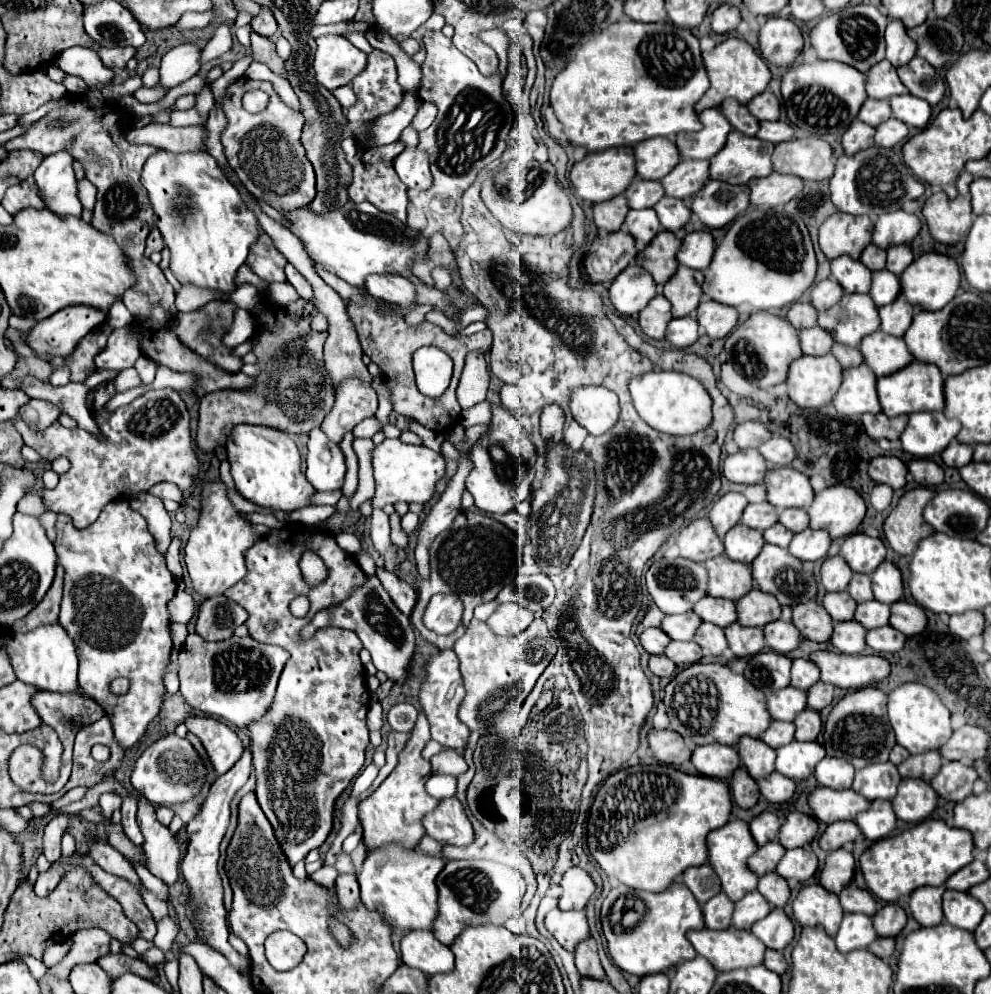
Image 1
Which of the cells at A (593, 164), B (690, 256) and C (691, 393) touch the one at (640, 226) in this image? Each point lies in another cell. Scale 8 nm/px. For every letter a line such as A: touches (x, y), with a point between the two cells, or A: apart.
A: apart
B: apart
C: apart

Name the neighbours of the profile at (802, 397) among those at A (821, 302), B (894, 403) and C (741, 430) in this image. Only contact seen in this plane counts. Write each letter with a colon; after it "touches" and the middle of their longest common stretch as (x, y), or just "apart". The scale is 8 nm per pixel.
A: apart
B: apart
C: apart

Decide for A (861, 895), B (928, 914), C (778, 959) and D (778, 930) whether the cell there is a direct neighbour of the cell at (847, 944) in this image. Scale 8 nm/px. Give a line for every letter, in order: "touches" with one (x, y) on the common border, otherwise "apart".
A: touches (860, 913)
B: apart
C: apart
D: apart

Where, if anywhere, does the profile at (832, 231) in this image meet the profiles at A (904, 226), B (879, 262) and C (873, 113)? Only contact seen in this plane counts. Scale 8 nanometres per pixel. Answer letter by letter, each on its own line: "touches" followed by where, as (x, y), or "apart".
A: touches (872, 230)
B: touches (863, 250)
C: apart

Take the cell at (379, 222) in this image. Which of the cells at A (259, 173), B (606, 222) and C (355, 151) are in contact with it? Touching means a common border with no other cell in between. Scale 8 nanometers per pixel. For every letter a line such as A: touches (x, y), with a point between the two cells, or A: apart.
A: touches (297, 208)
B: apart
C: touches (378, 207)

